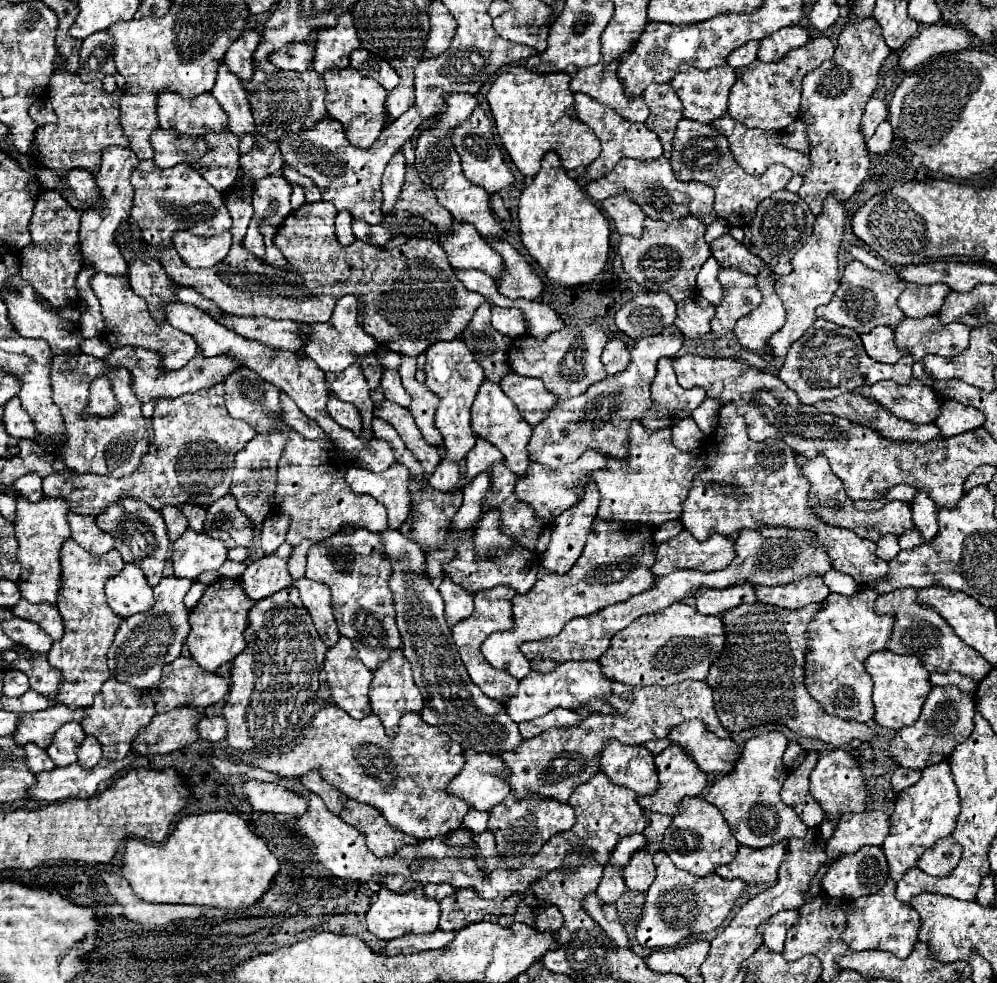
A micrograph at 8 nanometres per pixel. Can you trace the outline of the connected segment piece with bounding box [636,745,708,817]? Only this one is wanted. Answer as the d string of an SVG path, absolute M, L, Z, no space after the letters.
M670 745L662 753L658 753L654 757L654 763L656 763L656 769L658 769L658 783L660 783L660 787L658 787L658 791L654 795L640 795L640 797L636 797L636 801L640 801L642 809L658 811L658 813L666 813L666 815L674 817L680 801L686 795L700 795L708 787L708 775L704 771L700 771L698 765L690 757L686 757L682 753L682 749L676 749L676 745Z

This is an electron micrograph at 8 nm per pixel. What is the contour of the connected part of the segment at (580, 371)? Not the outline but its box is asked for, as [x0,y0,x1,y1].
[508,325,608,397]

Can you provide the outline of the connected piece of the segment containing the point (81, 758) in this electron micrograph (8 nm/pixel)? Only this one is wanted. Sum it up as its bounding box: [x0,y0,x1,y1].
[78,737,102,769]

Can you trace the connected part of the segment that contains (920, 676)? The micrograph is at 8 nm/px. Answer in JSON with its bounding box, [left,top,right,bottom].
[864,651,932,729]

